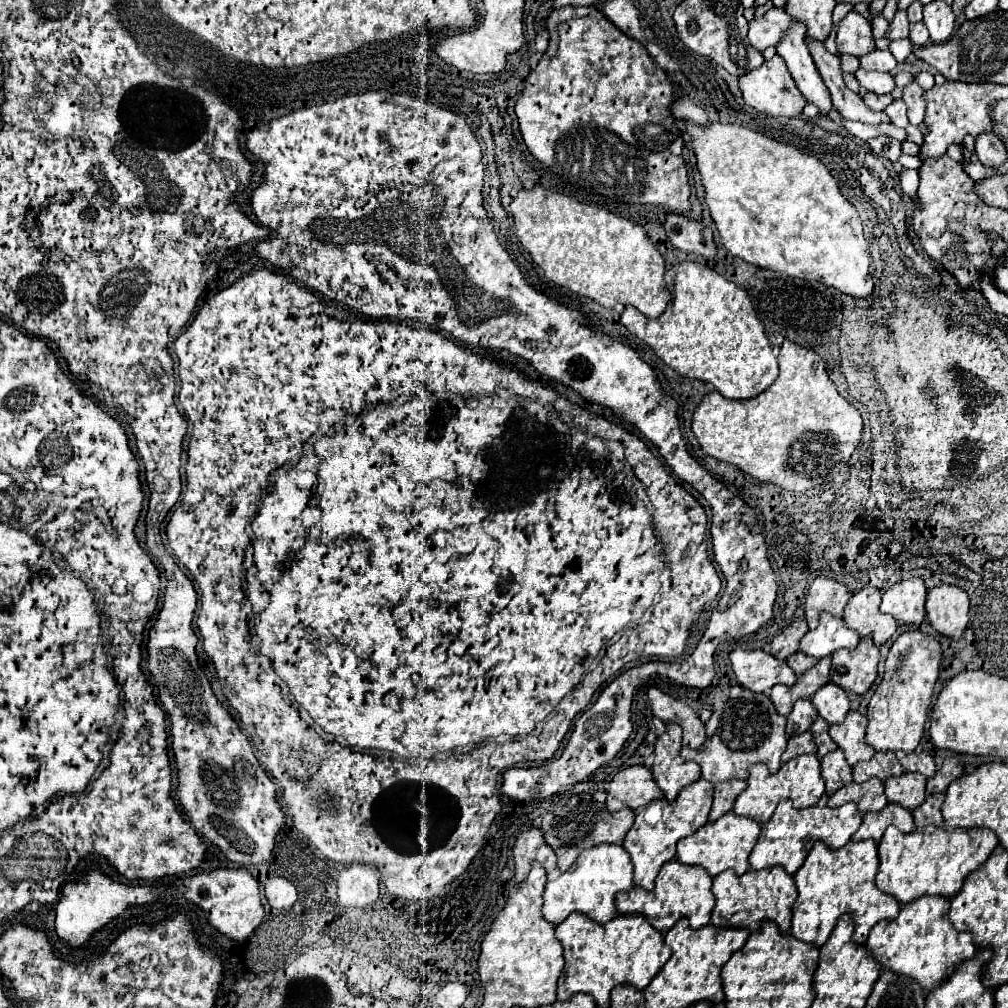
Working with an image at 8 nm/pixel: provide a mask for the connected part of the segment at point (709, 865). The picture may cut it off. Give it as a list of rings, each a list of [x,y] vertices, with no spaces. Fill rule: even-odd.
[[[729,812],[715,822],[707,822],[695,834],[679,840],[677,858],[683,864],[703,866],[709,872],[709,876],[717,876],[723,870],[733,870],[737,876],[741,876],[749,868],[749,852],[753,850],[757,838],[759,838],[759,824],[753,818],[745,818],[745,816],[741,818]]]

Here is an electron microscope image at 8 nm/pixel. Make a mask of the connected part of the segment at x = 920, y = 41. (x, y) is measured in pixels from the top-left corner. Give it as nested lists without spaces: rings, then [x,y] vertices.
[[[917,22],[917,24],[911,24],[909,28],[909,40],[913,46],[925,46],[929,42],[929,32],[925,28],[923,22]]]

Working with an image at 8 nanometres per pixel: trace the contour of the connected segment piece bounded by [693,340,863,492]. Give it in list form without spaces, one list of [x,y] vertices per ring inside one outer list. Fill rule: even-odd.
[[[785,340],[781,344],[779,376],[765,392],[749,400],[729,400],[715,390],[703,396],[693,414],[693,434],[697,436],[705,454],[715,460],[733,464],[761,482],[771,482],[795,492],[807,490],[809,486],[819,486],[829,476],[839,474],[857,448],[861,430],[861,414],[837,392],[825,370],[825,360],[815,350],[799,346],[791,340]]]

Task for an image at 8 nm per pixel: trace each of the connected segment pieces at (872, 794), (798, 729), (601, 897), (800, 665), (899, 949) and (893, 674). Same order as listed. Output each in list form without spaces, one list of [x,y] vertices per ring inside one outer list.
[[[869,778],[863,784],[851,782],[851,784],[841,786],[835,794],[827,796],[827,806],[829,808],[837,808],[845,802],[855,802],[861,812],[883,810],[883,806],[887,804],[883,782],[877,780],[877,778]]]
[[[807,698],[797,700],[797,704],[793,706],[791,714],[787,716],[787,734],[793,736],[793,734],[801,734],[801,732],[809,730],[817,716],[819,716],[817,708],[813,708],[811,700],[807,700]]]
[[[601,844],[587,852],[581,852],[575,864],[547,882],[543,892],[543,916],[551,924],[561,924],[571,912],[585,912],[591,920],[601,924],[617,916],[615,894],[633,888],[633,864],[621,844]]]
[[[795,652],[795,654],[793,654],[793,656],[789,656],[785,662],[787,662],[787,664],[789,664],[789,668],[799,676],[799,674],[803,674],[805,670],[813,668],[813,666],[817,664],[817,658],[807,656],[805,652]]]
[[[921,896],[921,900],[905,904],[897,918],[873,926],[873,932],[867,938],[867,948],[873,952],[875,960],[887,970],[911,976],[925,990],[933,990],[953,972],[959,962],[973,958],[973,954],[977,952],[971,940],[973,936],[949,924],[949,904],[951,900],[945,900],[945,896]]]
[[[909,630],[903,632],[893,646],[889,648],[887,660],[885,660],[885,672],[883,678],[871,696],[869,708],[867,708],[867,744],[871,744],[875,750],[881,752],[913,752],[917,744],[923,738],[925,732],[925,720],[927,710],[931,706],[933,688],[939,678],[939,666],[943,658],[943,648],[939,640],[935,640],[931,634],[925,634],[921,630]]]

